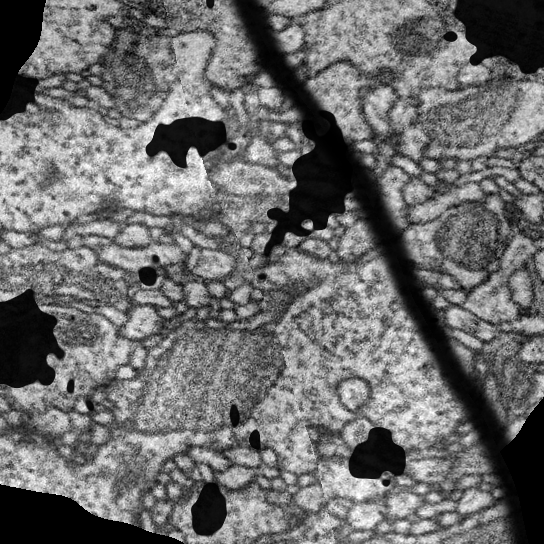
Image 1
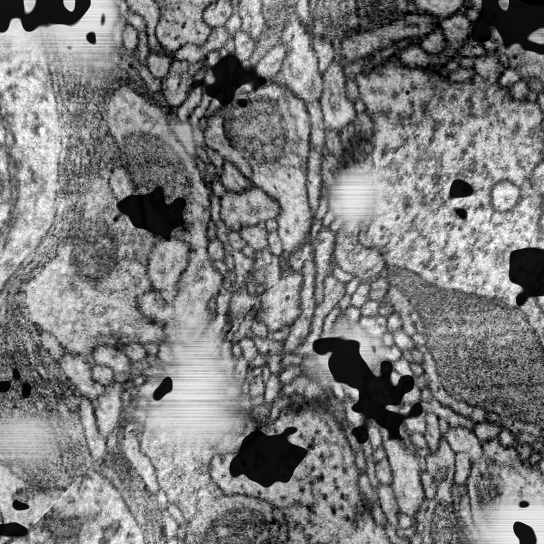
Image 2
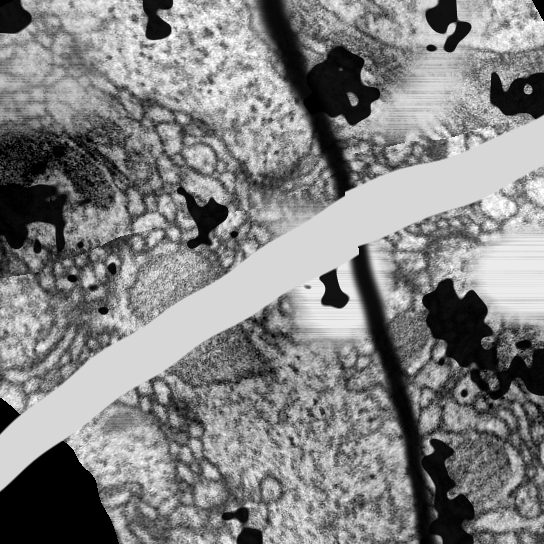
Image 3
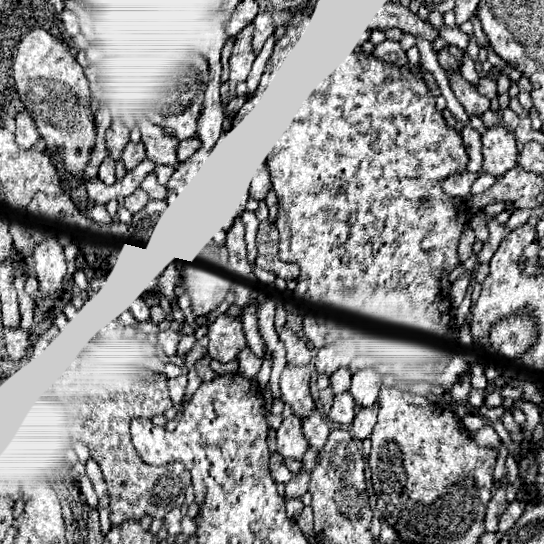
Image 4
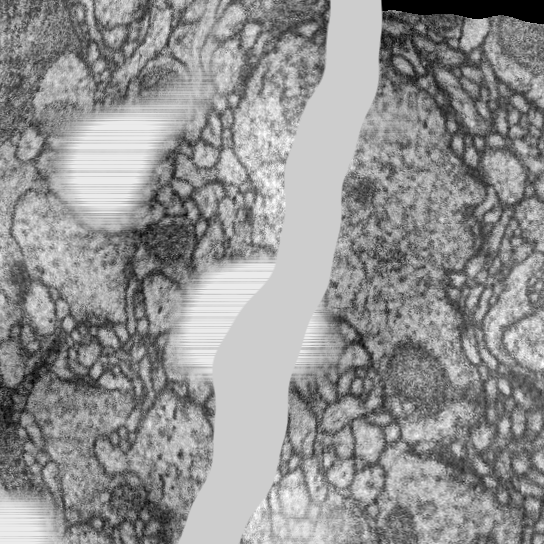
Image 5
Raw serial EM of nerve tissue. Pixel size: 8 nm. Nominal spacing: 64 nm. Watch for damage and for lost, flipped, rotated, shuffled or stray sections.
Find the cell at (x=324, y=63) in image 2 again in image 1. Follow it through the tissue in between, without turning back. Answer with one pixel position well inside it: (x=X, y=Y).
(x=527, y=325)

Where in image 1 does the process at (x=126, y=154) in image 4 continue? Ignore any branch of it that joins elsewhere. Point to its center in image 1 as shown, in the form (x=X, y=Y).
(x=416, y=193)

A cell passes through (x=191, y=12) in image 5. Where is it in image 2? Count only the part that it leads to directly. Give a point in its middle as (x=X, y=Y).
(x=243, y=44)

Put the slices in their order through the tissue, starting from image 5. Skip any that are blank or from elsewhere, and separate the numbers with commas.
5, 4, 3, 1, 2

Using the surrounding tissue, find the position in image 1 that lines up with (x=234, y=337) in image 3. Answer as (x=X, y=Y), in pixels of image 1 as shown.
(x=241, y=347)

